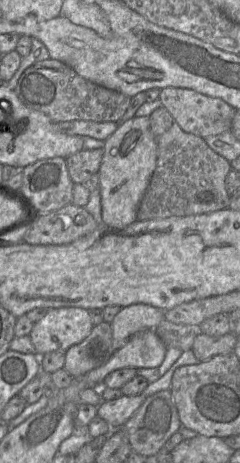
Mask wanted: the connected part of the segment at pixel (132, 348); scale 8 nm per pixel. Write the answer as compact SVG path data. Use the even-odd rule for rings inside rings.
M143 330L132 336L122 347L115 350L105 364L87 372L84 375L86 387L99 388L105 377L117 369L157 367L163 362L166 350L167 346L155 330Z

